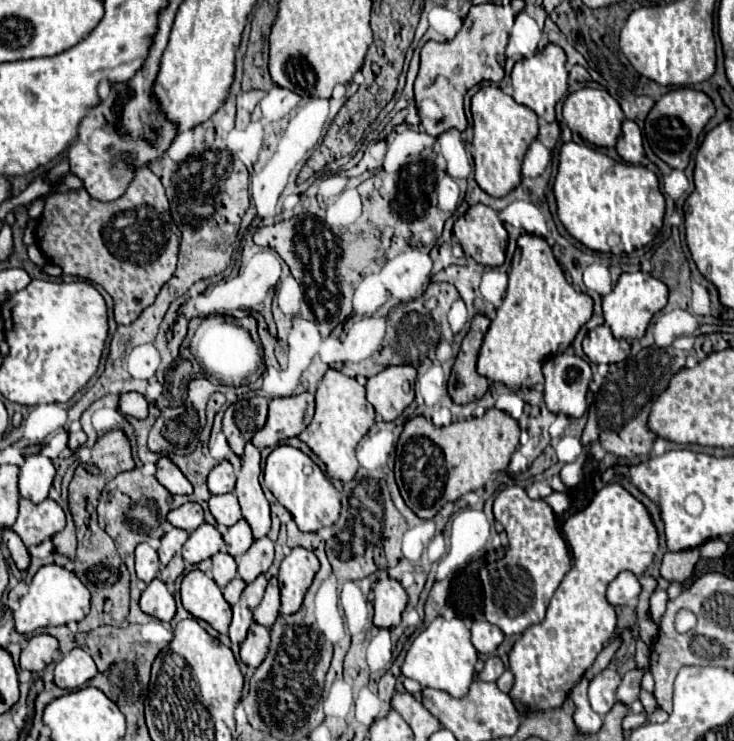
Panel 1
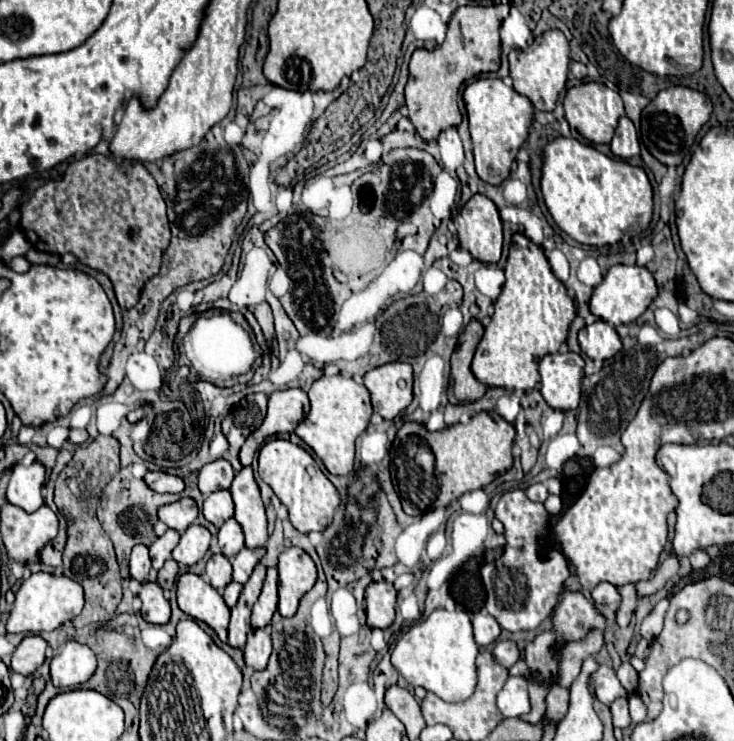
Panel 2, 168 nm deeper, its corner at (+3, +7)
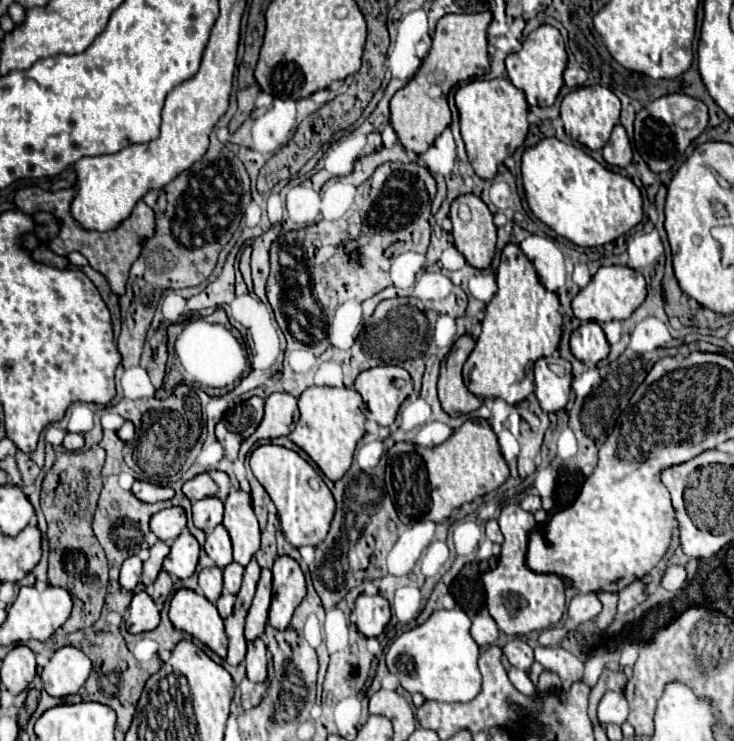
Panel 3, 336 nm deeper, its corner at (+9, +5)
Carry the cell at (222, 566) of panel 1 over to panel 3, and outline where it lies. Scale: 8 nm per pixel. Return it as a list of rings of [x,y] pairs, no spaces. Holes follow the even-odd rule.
[[[202,569],[198,575],[198,587],[204,593],[204,597],[214,603],[222,593],[222,569]]]

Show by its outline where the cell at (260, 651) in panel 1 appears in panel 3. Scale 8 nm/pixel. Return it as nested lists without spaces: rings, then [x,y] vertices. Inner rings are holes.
[[[262,639],[248,641],[248,651],[246,651],[246,671],[248,679],[254,683],[264,683],[266,681],[266,645]]]

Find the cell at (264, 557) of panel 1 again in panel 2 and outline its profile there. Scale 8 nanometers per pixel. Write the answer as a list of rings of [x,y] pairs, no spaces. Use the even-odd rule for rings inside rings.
[[[246,547],[238,555],[234,555],[230,559],[232,567],[234,567],[232,581],[244,585],[248,581],[248,577],[252,575],[252,569],[256,567],[256,563],[260,561],[262,555],[264,555],[264,549],[246,549]]]

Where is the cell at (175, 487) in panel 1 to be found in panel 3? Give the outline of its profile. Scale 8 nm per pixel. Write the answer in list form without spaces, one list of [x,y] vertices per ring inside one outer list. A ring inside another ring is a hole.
[[[134,481],[132,493],[144,503],[156,503],[156,501],[164,501],[164,499],[172,499],[174,497],[174,489],[172,487],[152,485],[148,481]]]

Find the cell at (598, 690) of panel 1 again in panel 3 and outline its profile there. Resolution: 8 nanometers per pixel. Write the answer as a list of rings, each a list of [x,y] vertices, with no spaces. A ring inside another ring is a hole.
[[[606,691],[600,705],[598,705],[598,719],[602,725],[608,723],[616,723],[622,725],[628,717],[628,703],[624,693],[616,693],[616,691]]]

